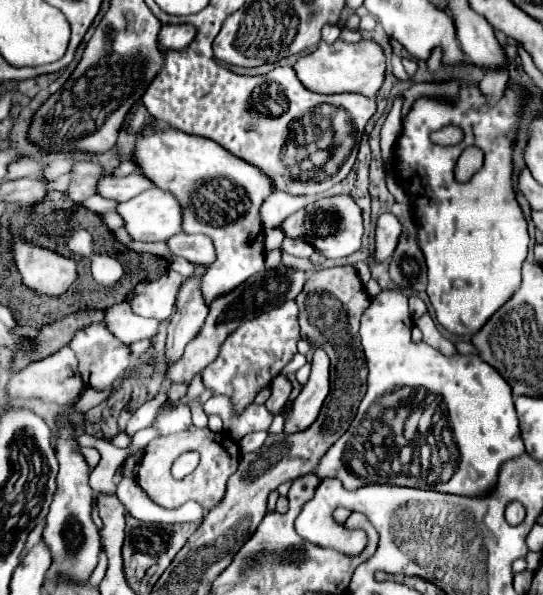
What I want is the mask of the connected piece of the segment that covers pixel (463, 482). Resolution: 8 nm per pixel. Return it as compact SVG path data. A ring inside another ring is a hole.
M383 290L377 298L371 300L371 306L365 310L365 314L363 314L363 318L361 318L361 328L359 328L361 346L363 346L363 352L365 352L365 358L367 358L367 368L369 368L369 376L367 376L367 392L365 392L365 396L363 396L363 400L361 400L361 404L359 404L357 416L353 418L349 430L347 430L347 432L345 432L345 434L343 434L343 436L341 436L341 438L339 438L339 440L329 448L329 450L327 450L327 454L321 458L321 462L319 462L315 474L317 474L321 480L323 480L323 478L339 478L341 484L343 484L347 490L357 490L357 488L361 488L361 486L373 482L373 484L397 484L397 486L429 488L429 490L437 490L437 492L453 492L453 494L461 494L461 496L481 496L481 494L485 494L485 492L489 492L489 490L493 488L501 464L503 464L505 460L515 458L515 456L519 456L519 454L525 452L525 448L523 448L523 440L521 440L521 434L519 434L517 412L515 412L515 408L513 408L511 388L509 388L509 384L501 378L501 374L499 374L493 366L485 364L485 362L483 362L479 356L475 356L475 354L467 354L467 356L455 354L455 356L449 358L449 356L441 354L439 350L431 348L431 346L425 344L425 342L413 342L413 340L411 340L411 326L413 326L413 320L411 320L409 310L407 310L407 296L405 296L405 294L401 294L401 292L397 292L397 290ZM423 392L435 396L437 400L441 398L441 404L443 404L443 400L447 400L447 418L451 420L451 426L449 426L449 442L425 442L427 436L425 436L425 438L417 438L417 452L415 452L415 446L413 446L413 440L411 440L411 438L395 438L393 442L387 442L389 438L387 438L387 420L385 420L385 414L391 414L391 416L399 414L399 412L397 412L399 408L405 410L405 406L411 406L409 402L407 402L407 404L401 402L403 396L417 396L417 398L423 400Z

